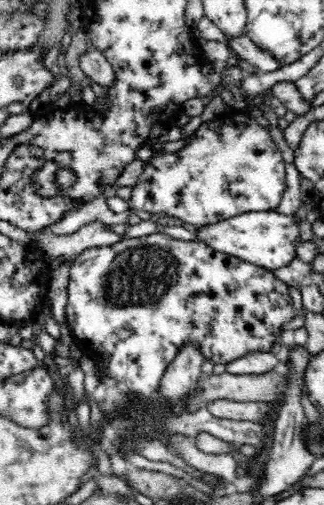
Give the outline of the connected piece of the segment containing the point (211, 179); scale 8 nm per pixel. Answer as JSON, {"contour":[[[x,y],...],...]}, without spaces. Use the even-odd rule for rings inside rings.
{"contour":[[[232,112],[228,115],[223,115],[214,121],[203,122],[196,132],[191,137],[190,142],[183,146],[183,148],[173,152],[159,153],[156,157],[151,158],[150,162],[145,164],[143,172],[138,176],[137,183],[131,189],[131,198],[126,201],[128,210],[133,210],[135,213],[138,210],[143,210],[150,215],[161,214],[167,216],[174,216],[182,222],[191,224],[195,227],[209,226],[224,219],[235,217],[235,215],[248,214],[255,211],[277,211],[280,201],[282,199],[283,191],[285,191],[285,162],[281,156],[281,149],[271,140],[267,128],[257,124],[255,119],[245,112]]]}

